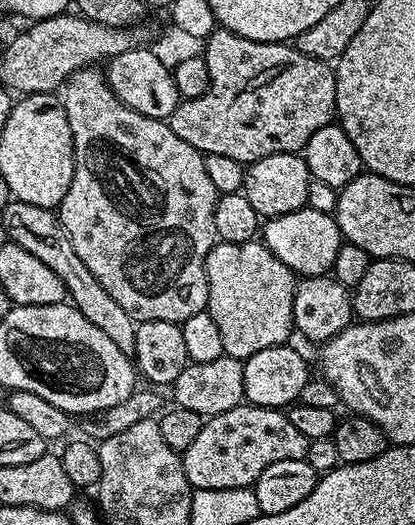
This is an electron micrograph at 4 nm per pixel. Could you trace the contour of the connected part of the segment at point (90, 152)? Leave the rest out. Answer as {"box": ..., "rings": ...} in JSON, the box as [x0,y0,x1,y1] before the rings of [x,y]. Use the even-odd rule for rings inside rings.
{"box":[58,66,218,324],"rings":[[[96,66],[80,68],[73,76],[68,77],[68,82],[62,89],[62,103],[66,118],[70,122],[76,165],[72,181],[66,190],[66,198],[62,198],[62,202],[58,205],[60,225],[68,231],[68,237],[78,258],[82,258],[82,262],[86,262],[90,274],[94,274],[94,278],[98,278],[98,282],[104,287],[106,294],[110,294],[110,298],[114,298],[114,302],[118,302],[118,306],[122,306],[122,310],[126,310],[126,314],[130,314],[133,320],[137,322],[157,320],[158,322],[180,324],[186,318],[205,311],[208,307],[206,258],[210,254],[212,245],[218,240],[214,226],[214,206],[218,199],[218,193],[214,182],[210,182],[210,174],[206,174],[205,153],[190,146],[190,142],[182,142],[182,138],[178,138],[178,134],[174,134],[174,130],[170,130],[167,122],[150,118],[123,104],[108,85],[105,73],[101,69],[99,72],[98,69],[99,67]]]}

